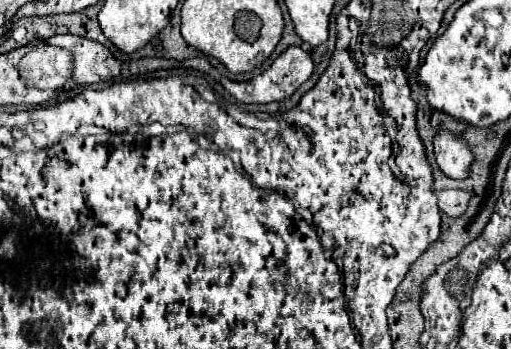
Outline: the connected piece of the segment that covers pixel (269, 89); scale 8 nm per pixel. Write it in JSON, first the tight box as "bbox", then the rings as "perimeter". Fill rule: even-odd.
{"bbox":[220,47,314,103],"perimeter":[[[288,47],[282,55],[278,55],[278,57],[274,59],[274,63],[272,63],[262,75],[258,75],[256,79],[250,81],[252,93],[244,93],[244,83],[230,81],[228,77],[222,77],[222,75],[220,75],[220,85],[222,85],[232,97],[236,97],[236,99],[242,101],[242,103],[272,103],[272,101],[282,101],[284,97],[290,97],[304,81],[308,81],[308,77],[312,75],[312,71],[314,71],[314,61],[312,61],[310,53],[306,53],[306,51],[300,49],[300,47]]]}

